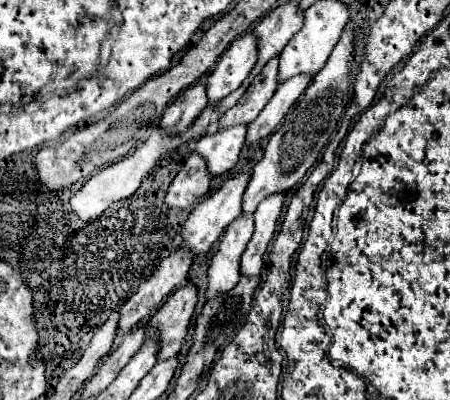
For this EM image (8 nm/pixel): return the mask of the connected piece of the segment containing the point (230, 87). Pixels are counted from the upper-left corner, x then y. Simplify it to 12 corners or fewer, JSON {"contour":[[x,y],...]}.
{"contour":[[254,33],[238,37],[208,75],[210,103],[236,91],[258,61]]}

